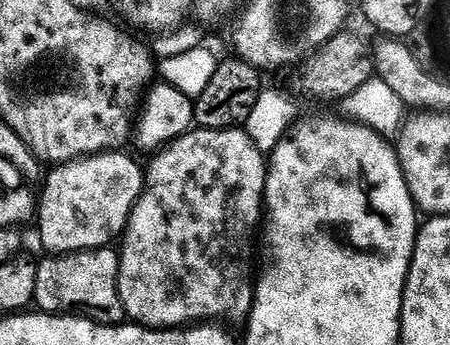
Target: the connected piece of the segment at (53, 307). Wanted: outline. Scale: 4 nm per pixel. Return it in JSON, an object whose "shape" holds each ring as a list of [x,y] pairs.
{"shape":[[[117,248],[90,249],[87,253],[50,255],[37,262],[34,301],[43,313],[77,315],[102,325],[120,325],[127,320],[118,290],[120,253]]]}

